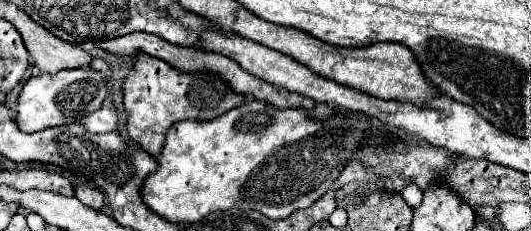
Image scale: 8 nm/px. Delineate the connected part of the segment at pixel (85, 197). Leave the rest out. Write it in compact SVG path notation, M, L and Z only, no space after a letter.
M76 184L76 186L74 186L74 196L76 196L82 204L86 204L86 206L90 206L90 208L100 210L100 208L104 206L104 196L102 196L102 192L100 192L98 188L94 188L94 186Z

